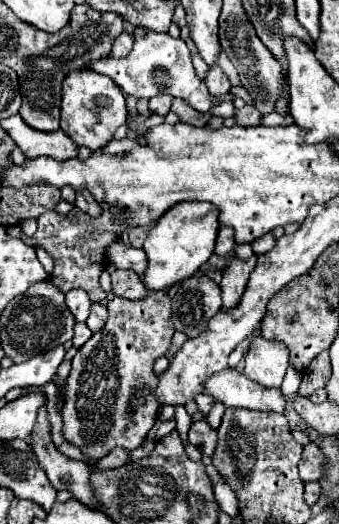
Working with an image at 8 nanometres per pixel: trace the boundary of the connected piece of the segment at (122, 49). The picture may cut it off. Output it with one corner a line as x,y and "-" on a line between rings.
122,34
118,40
114,40
112,44
112,56
114,58
126,58
132,50
132,42
134,42
134,36
132,34

